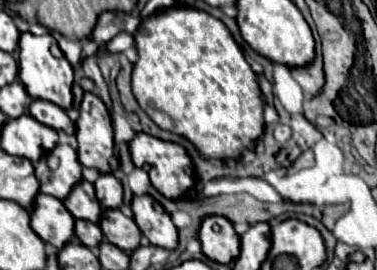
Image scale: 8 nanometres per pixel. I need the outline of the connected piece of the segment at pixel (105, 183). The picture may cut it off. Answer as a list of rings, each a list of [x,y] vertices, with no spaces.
[[[112,173],[100,175],[94,183],[94,189],[96,189],[96,197],[104,209],[120,209],[122,207],[124,189],[122,189],[122,183]]]

